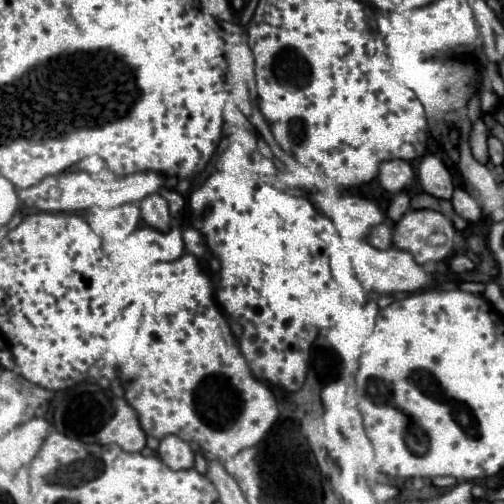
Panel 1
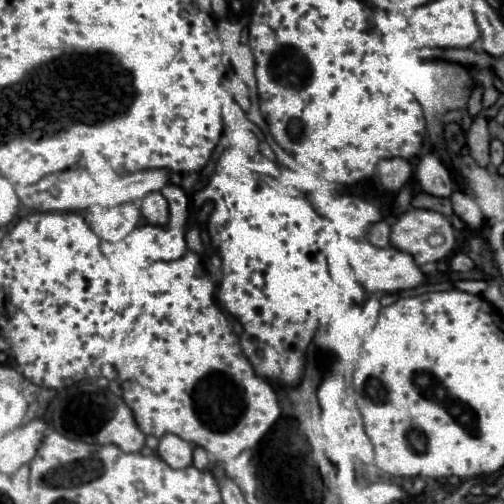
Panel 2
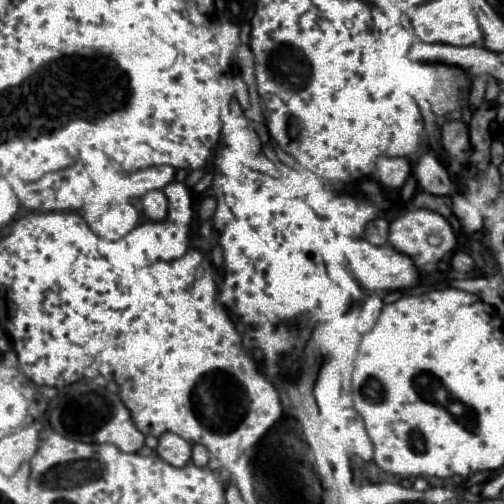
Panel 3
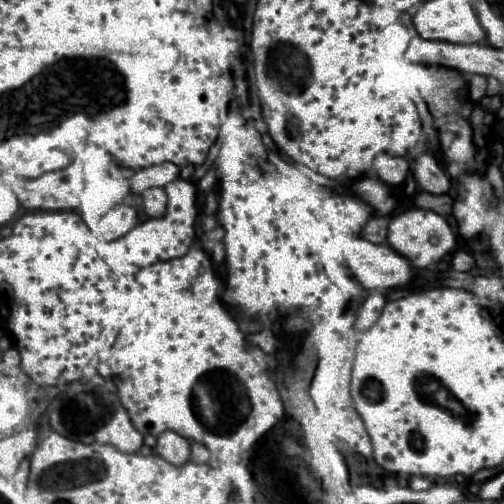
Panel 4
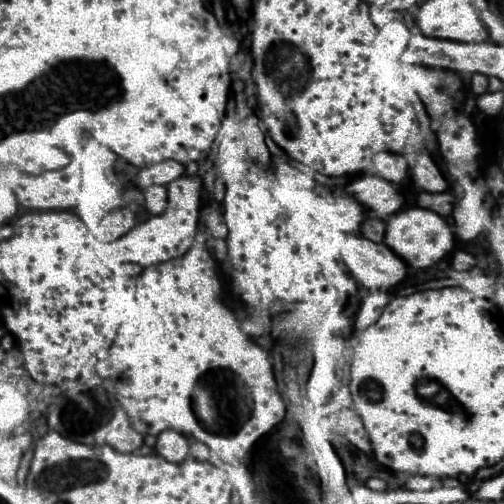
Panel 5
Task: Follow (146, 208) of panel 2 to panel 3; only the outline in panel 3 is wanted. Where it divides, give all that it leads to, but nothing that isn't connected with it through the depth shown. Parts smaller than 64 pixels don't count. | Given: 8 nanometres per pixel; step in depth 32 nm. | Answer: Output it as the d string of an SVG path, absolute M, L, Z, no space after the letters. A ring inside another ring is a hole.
M150 190L142 196L142 210L150 220L164 220L168 210L168 200L162 190Z

